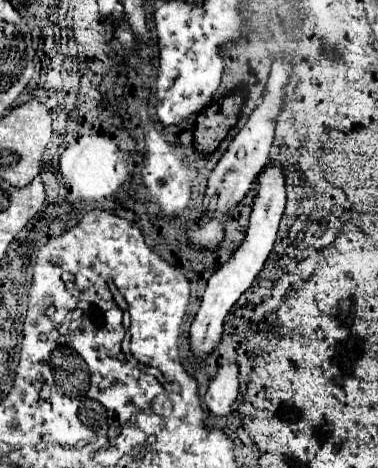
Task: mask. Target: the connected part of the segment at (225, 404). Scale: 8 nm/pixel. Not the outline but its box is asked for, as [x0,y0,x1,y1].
[204,366,238,416]

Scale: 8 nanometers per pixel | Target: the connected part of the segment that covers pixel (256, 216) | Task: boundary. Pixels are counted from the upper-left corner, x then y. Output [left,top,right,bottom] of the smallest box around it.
[190,166,286,360]

